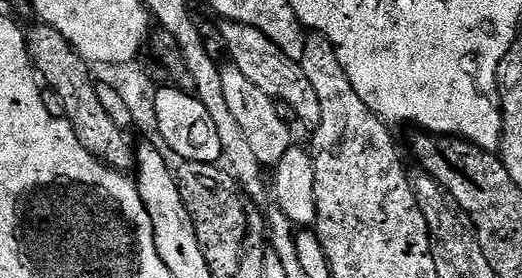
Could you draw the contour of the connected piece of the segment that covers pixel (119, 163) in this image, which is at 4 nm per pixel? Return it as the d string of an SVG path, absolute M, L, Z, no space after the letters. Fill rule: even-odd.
M38 22L37 27L25 31L25 43L29 47L29 60L33 62L36 74L43 80L44 86L50 87L59 95L66 109L65 118L73 127L75 137L99 162L114 171L128 172L135 163L135 151L129 147L126 132L111 117L107 117L103 105L99 105L97 83L91 72L90 64L85 62L79 52L51 25Z

